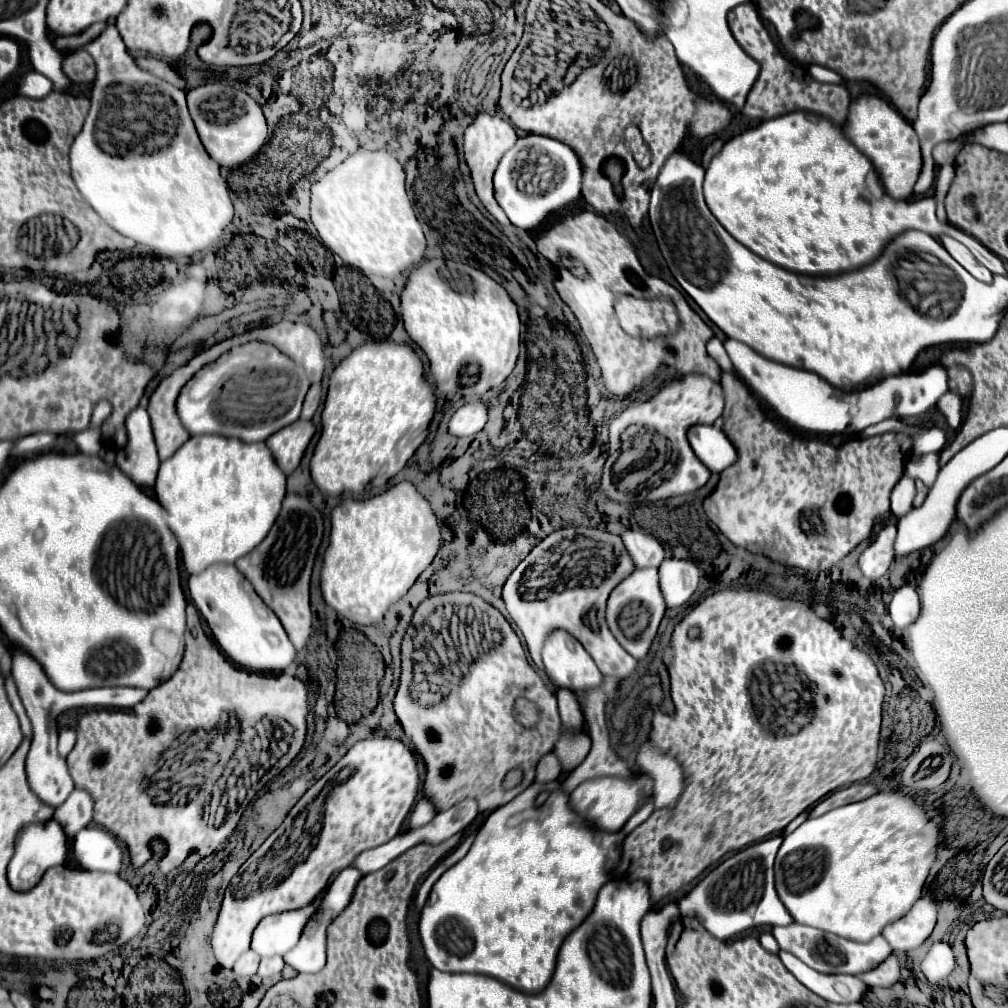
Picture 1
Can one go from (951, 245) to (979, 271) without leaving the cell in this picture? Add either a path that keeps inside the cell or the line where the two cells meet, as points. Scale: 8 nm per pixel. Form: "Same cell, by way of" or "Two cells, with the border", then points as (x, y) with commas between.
Same cell, by way of (978, 271)

